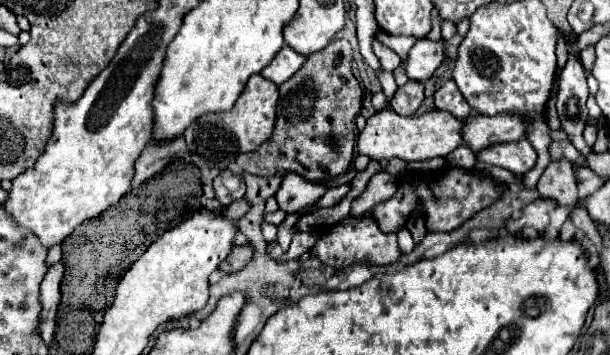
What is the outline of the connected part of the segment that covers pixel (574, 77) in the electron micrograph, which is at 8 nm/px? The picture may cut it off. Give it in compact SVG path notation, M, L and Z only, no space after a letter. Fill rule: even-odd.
M569 54L569 60L561 72L561 82L559 82L559 92L557 92L557 112L561 118L561 130L567 132L569 140L573 146L583 154L589 156L591 148L583 140L583 128L585 128L585 118L587 118L587 74L583 64L579 62L577 56Z

